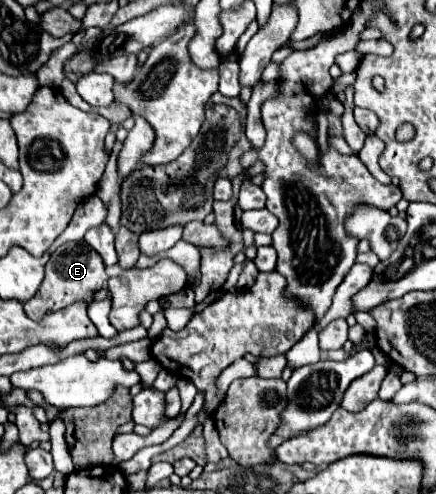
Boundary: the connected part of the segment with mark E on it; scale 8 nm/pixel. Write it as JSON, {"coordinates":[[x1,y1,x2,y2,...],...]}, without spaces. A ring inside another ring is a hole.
{"coordinates":[[84,241,74,243,70,247,68,243,64,243,50,255,50,261,46,263,46,277,38,293,32,299,24,301,24,311,30,319,40,321,48,313,64,309,74,301,80,301,80,299,92,301,92,293,102,287,108,287,108,275,104,271,102,257,98,257,98,253,94,253,94,249,90,249]]}

